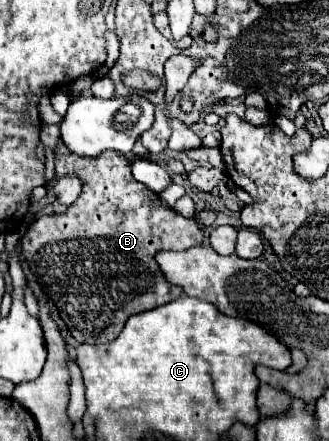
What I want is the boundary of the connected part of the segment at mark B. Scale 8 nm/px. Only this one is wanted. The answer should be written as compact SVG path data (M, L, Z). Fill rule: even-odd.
M103 151L97 157L55 155L57 177L75 173L83 181L79 199L65 213L37 217L21 239L21 257L29 263L31 273L41 285L47 299L57 307L61 319L79 343L113 341L131 315L155 309L181 297L183 289L165 279L155 261L155 253L163 249L188 249L203 241L203 231L195 219L185 219L171 207L165 207L159 195L135 181L131 161L115 151Z

